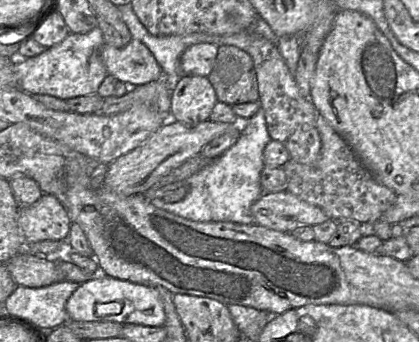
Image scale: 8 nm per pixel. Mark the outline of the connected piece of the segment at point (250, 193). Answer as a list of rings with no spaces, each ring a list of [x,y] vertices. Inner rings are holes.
[[[262,107],[248,120],[240,121],[240,135],[233,146],[185,181],[168,184],[155,190],[154,198],[151,198],[150,202],[157,208],[192,221],[253,225],[251,206],[264,193],[260,175],[265,166],[263,151],[271,141],[271,137]],[[183,185],[188,191],[182,200],[165,202],[162,199],[162,192],[175,190]]]

